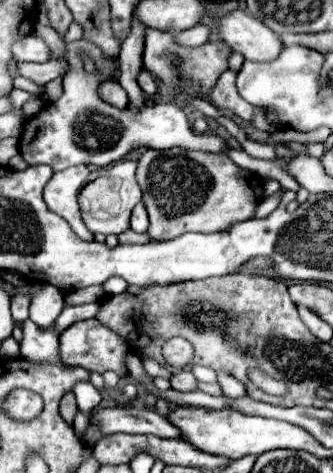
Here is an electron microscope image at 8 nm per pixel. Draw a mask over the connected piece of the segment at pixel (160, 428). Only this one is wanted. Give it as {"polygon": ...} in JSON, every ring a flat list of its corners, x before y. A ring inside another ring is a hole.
{"polygon":[[108,407,98,409,90,423,100,435,110,433,152,433,158,437,180,437,180,431,170,421,154,411,136,407]]}

